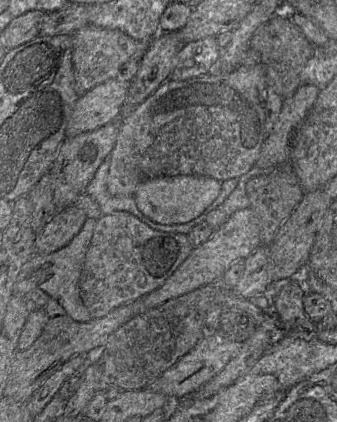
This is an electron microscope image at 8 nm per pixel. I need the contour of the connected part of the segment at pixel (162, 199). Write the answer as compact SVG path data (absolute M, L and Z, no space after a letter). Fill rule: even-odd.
M207 176L158 177L142 182L134 197L138 208L153 221L166 225L183 224L201 215L217 198L221 188L222 181Z

